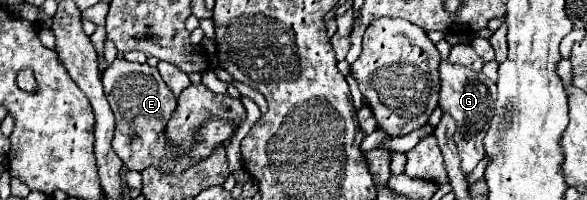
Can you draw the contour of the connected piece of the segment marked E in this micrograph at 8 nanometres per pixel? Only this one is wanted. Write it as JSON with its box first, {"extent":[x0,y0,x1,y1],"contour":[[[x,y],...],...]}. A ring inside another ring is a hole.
{"extent":[102,58,232,174],"contour":[[[116,58],[102,74],[102,86],[106,100],[116,118],[116,132],[112,140],[114,152],[124,162],[126,170],[142,172],[148,166],[160,168],[164,174],[182,174],[196,162],[208,158],[226,138],[232,134],[232,124],[228,120],[208,120],[202,124],[200,132],[196,132],[196,144],[192,152],[180,152],[176,146],[168,144],[166,124],[176,110],[176,96],[166,86],[156,68],[148,64],[132,64],[124,58]]]}

